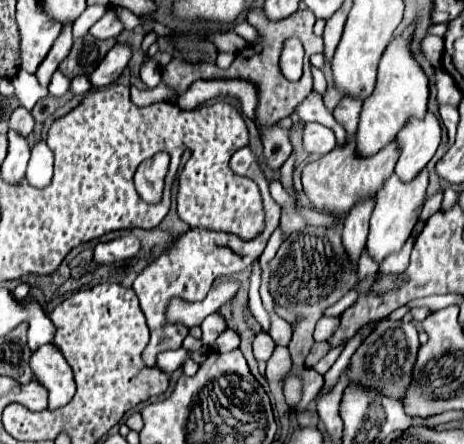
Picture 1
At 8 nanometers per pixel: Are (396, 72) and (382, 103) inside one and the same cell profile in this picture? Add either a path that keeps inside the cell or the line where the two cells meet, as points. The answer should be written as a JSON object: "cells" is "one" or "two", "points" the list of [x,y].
{"cells":"one","points":[[403,76]]}

